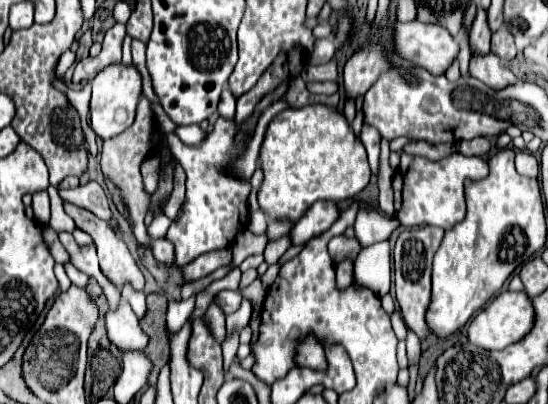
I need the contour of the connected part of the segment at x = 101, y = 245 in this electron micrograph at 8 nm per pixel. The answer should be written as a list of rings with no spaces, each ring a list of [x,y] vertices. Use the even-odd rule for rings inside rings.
[[[63,202],[63,208],[75,220],[77,228],[87,232],[93,238],[103,274],[117,288],[121,288],[125,282],[131,282],[133,288],[143,290],[143,274],[141,274],[135,258],[131,256],[125,242],[109,228],[109,224],[99,220],[93,212],[89,212],[81,206]]]

